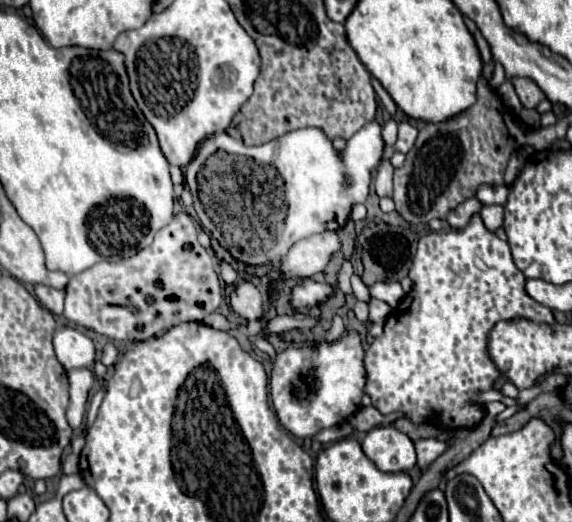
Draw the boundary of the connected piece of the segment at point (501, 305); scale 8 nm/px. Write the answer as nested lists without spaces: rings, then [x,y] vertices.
[[[481,216],[473,218],[465,230],[443,230],[429,232],[419,240],[417,256],[409,270],[413,280],[411,292],[391,310],[383,334],[373,340],[365,352],[367,384],[365,394],[369,394],[371,404],[381,414],[403,412],[413,424],[431,422],[443,414],[443,428],[475,428],[485,416],[485,408],[471,398],[493,388],[503,372],[497,368],[489,354],[489,332],[499,320],[531,320],[537,324],[555,324],[551,308],[533,302],[525,294],[525,276],[515,266],[509,244],[499,240],[493,232],[483,226]]]

